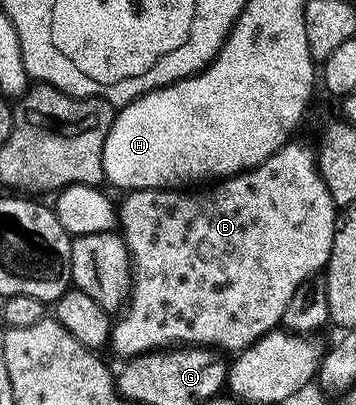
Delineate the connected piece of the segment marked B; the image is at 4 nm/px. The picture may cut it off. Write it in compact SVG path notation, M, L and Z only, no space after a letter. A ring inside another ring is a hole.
M297 141L286 142L280 150L276 150L266 162L259 164L254 170L245 170L242 174L235 174L208 188L194 189L197 190L194 194L185 194L189 192L181 188L162 188L130 190L122 197L125 199L122 200L121 206L119 202L119 233L124 239L126 250L129 251L131 289L128 303L123 310L125 318L119 319L118 322L116 319L111 326L111 350L114 350L121 360L134 358L136 354L161 352L178 344L184 344L189 348L217 347L222 351L240 352L255 344L264 334L281 326L283 308L287 308L291 296L295 296L295 288L299 288L299 284L303 284L308 278L320 275L328 264L335 223L339 217L321 174L317 171L314 147L304 146Z

